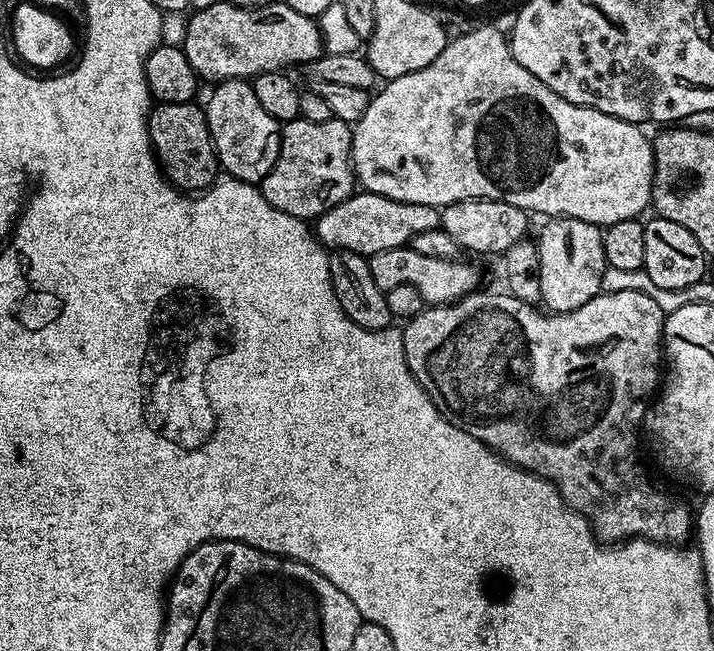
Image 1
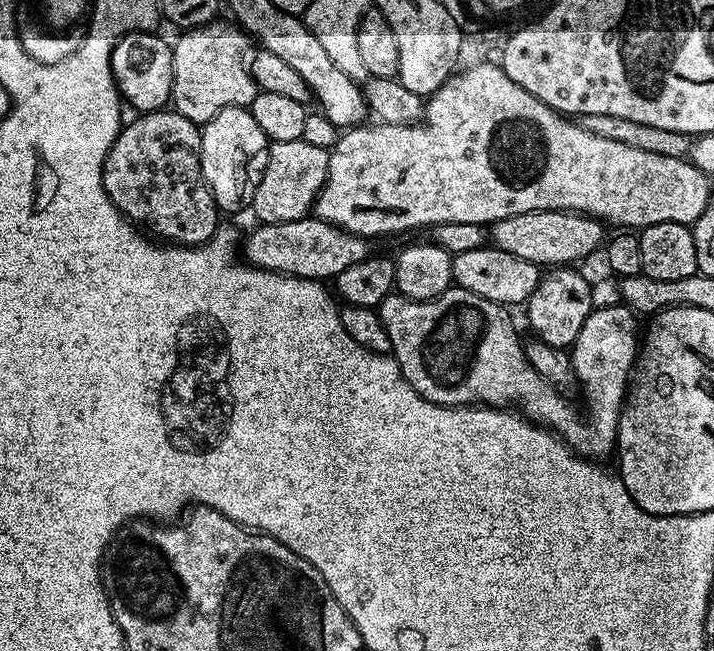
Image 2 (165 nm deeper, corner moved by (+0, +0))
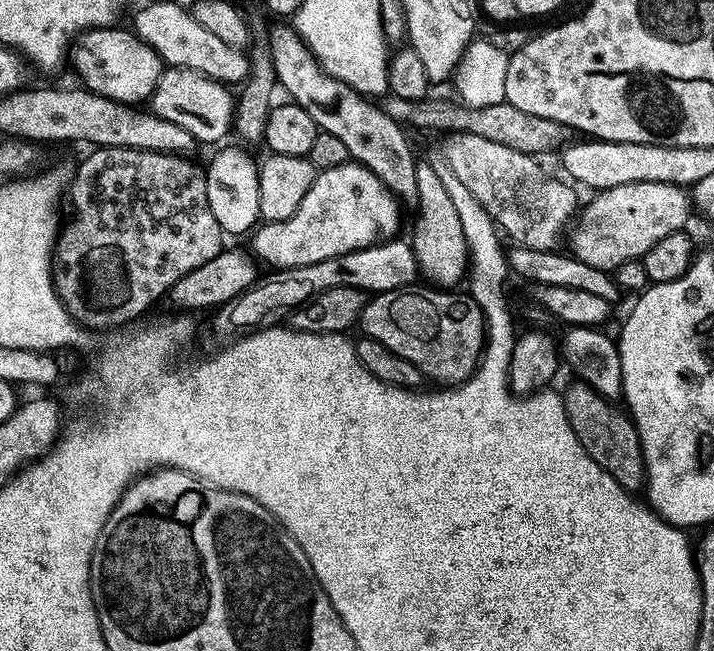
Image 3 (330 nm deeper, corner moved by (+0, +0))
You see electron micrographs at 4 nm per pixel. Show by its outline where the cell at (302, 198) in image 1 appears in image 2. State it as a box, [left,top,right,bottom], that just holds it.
[250,140,329,224]

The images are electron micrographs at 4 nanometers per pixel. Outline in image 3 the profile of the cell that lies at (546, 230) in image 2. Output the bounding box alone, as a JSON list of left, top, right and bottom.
[571,182,694,273]

